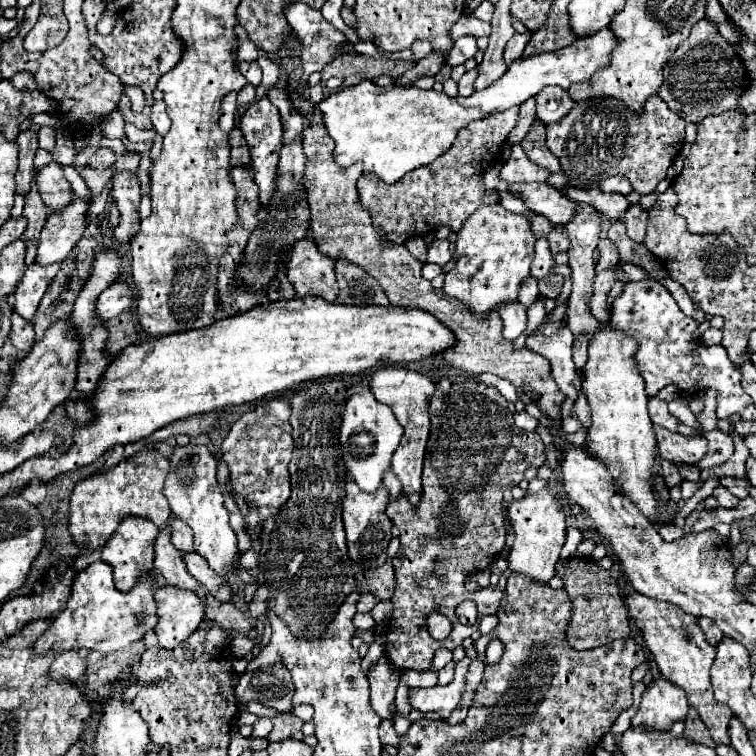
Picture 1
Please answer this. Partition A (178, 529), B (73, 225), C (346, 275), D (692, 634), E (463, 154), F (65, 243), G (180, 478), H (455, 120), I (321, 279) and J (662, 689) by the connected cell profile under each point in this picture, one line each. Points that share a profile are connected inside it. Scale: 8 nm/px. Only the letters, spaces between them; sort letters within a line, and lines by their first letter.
A
B F
C
D
E
G
H
I
J

